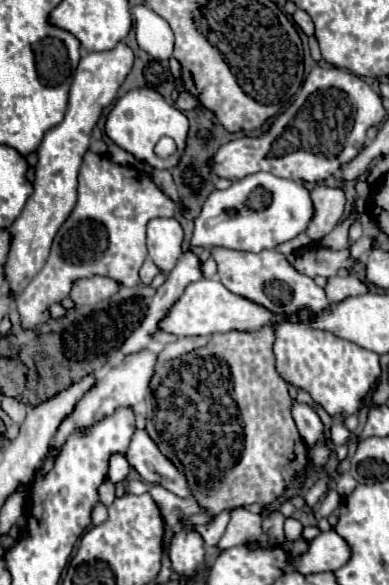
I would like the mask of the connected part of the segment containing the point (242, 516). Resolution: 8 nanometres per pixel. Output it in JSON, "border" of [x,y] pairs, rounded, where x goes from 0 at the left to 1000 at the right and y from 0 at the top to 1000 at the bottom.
{"border":[[[602,870],[591,894],[581,901],[576,918],[560,925],[560,938],[591,938],[607,932],[632,932],[648,928],[668,918],[674,911],[674,884],[653,880],[632,870]]]}

